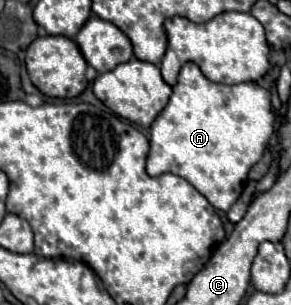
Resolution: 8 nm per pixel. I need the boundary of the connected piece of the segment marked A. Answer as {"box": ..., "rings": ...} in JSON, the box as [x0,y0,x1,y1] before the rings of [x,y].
{"box":[146,63,274,211],"rings":[[[186,63],[178,75],[178,83],[174,85],[174,93],[166,109],[156,117],[156,121],[150,127],[150,153],[146,171],[152,177],[158,177],[162,173],[180,175],[190,185],[194,185],[194,189],[200,191],[216,209],[228,211],[230,205],[236,203],[236,199],[240,197],[250,167],[262,159],[272,135],[274,111],[268,89],[260,87],[258,83],[214,83],[202,75],[198,65]]]}

